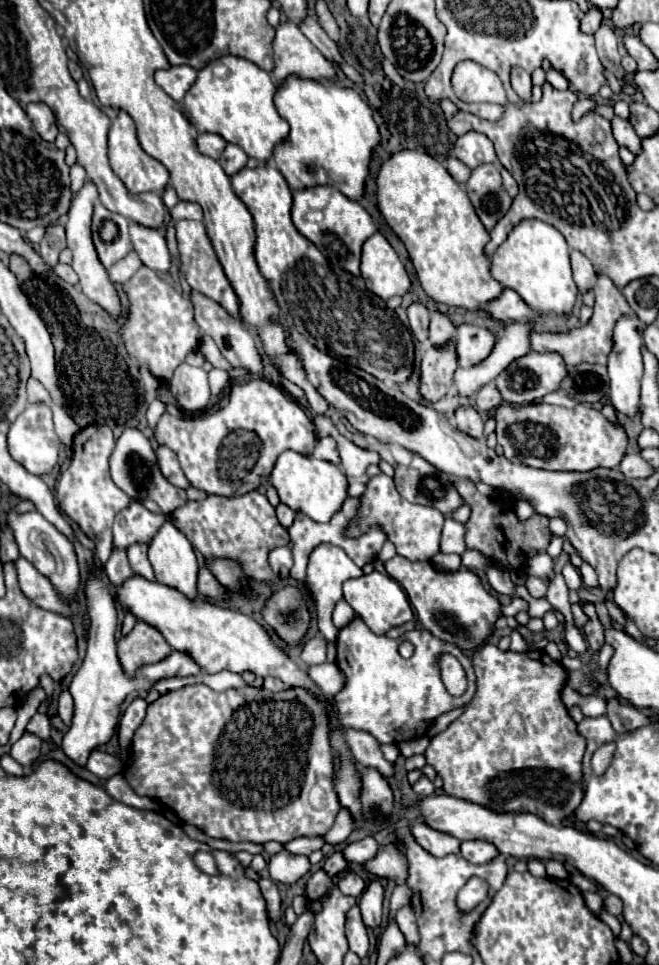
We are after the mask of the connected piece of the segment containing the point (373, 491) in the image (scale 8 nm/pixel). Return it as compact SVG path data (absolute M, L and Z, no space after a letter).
M377 474L369 478L365 492L361 494L361 504L357 508L355 518L347 524L345 534L347 538L357 538L371 528L379 528L387 532L387 538L397 546L397 554L405 556L407 560L431 560L439 552L439 536L443 528L445 516L441 512L435 512L431 506L421 506L421 504L411 504L399 496L395 490L393 478L387 474Z

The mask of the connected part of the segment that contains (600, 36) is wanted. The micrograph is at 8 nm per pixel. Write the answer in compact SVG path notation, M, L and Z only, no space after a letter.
M601 24L601 28L593 36L595 36L595 46L597 46L597 52L599 52L601 64L609 72L613 72L619 80L623 80L625 72L621 68L621 56L619 56L619 50L617 50L619 48L617 46L619 44L619 38L613 32L613 28L607 26L607 24Z

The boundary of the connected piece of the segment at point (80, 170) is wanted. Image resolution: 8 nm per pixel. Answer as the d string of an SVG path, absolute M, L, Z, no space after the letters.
M73 164L71 166L71 188L73 188L73 194L77 194L77 190L83 186L85 182L85 168L81 164Z

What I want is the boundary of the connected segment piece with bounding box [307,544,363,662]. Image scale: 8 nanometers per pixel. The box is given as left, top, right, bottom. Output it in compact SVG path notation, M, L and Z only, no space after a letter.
M321 544L317 546L311 556L309 556L309 566L307 566L307 584L311 586L311 592L315 594L315 604L317 604L317 626L319 632L325 636L325 640L329 642L327 648L327 660L333 662L335 660L335 636L337 636L337 628L331 622L331 612L335 608L335 604L343 598L341 594L341 584L349 578L359 578L363 576L363 570L337 546L333 544Z

